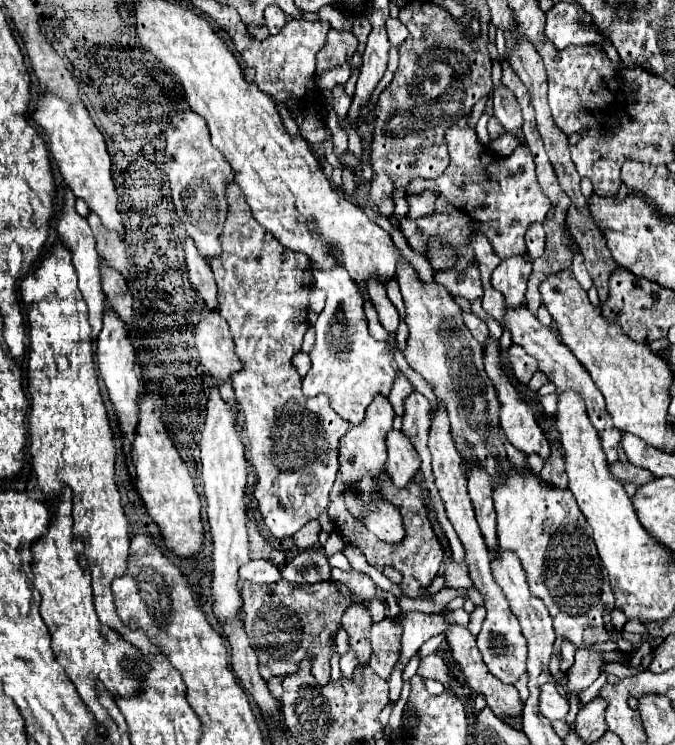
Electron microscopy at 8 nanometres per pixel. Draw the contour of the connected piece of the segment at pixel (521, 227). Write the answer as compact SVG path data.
M468 116L460 118L456 124L452 124L446 134L444 142L448 146L450 154L450 164L444 170L444 174L438 180L424 180L424 178L414 178L406 186L406 196L422 194L424 190L436 192L436 202L434 202L434 212L424 218L410 220L404 216L400 220L400 230L406 236L408 244L416 252L424 252L426 244L430 240L442 240L448 242L452 248L456 248L460 254L470 256L470 258L460 258L456 268L450 272L436 272L436 282L446 286L446 290L454 296L462 296L470 302L482 300L484 288L478 272L478 264L474 262L474 254L470 244L472 234L484 234L492 248L494 254L504 258L520 256L526 252L524 244L524 234L530 224L534 222L544 222L546 212L550 210L550 200L544 196L544 192L538 188L536 182L536 166L532 160L532 154L526 146L518 146L510 156L496 158L494 152L480 144L476 138L476 130L468 124Z

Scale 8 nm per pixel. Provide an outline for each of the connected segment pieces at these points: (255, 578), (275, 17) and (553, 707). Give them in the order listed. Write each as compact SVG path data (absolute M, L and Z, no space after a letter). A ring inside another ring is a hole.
M252 560L240 568L240 580L250 582L278 582L280 570L268 560Z
M268 6L264 10L264 24L270 30L270 34L278 34L282 30L282 26L286 24L286 16L278 6Z
M548 682L546 686L542 686L540 690L540 700L538 700L538 708L540 712L550 718L550 720L564 720L568 710L570 710L570 704L568 700L556 690L556 684L554 682Z

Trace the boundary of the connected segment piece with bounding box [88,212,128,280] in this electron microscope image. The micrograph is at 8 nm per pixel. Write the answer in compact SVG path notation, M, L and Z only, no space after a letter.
M90 212L88 216L88 224L96 236L100 258L128 280L128 254L122 238L116 232L108 232L106 228L102 228L102 222L98 216L94 216L94 212Z

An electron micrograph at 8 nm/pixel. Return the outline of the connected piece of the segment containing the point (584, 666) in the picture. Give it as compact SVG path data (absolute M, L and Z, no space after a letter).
M578 650L576 662L572 670L568 672L568 686L566 690L574 696L578 696L582 690L586 690L598 676L600 676L602 658L594 650Z

